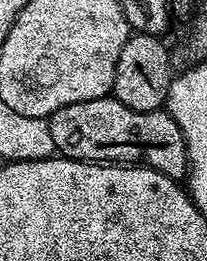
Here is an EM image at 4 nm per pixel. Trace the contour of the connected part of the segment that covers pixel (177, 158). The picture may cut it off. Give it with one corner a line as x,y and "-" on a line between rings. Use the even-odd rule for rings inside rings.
108,95
101,99
89,99
85,103
69,103
69,107
61,107
46,118
46,123
49,135
53,135
55,153
72,161
141,165
156,169
161,175
172,177
177,182
182,182
188,176
187,144
181,135
181,127
177,127
174,119
167,114
166,108
133,111
133,107
125,107
125,103
121,103
113,95

